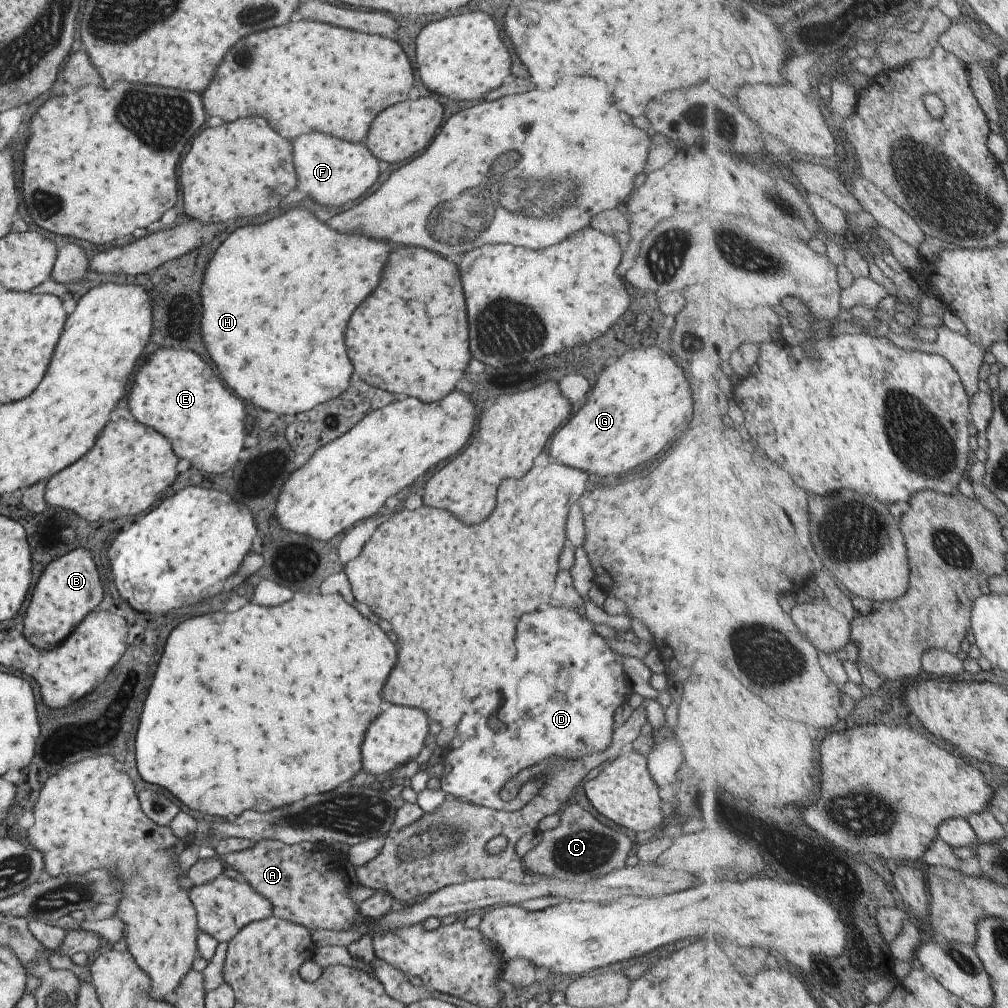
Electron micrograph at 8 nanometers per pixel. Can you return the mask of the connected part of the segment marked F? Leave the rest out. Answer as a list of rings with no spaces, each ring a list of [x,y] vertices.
[[[305,134],[291,142],[292,165],[296,176],[295,189],[305,192],[317,204],[339,208],[365,196],[379,176],[379,161],[364,143],[350,143],[325,134]]]

